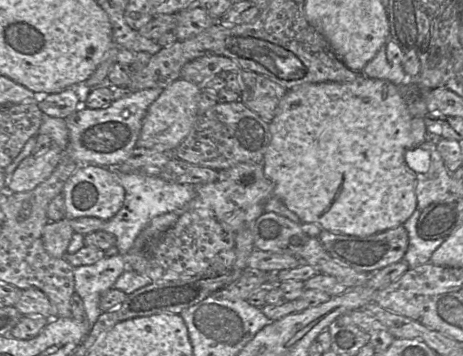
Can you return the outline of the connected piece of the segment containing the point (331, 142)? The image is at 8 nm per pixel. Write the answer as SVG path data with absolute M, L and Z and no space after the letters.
M360 75L355 81L349 83L309 83L287 90L278 104L274 118L269 123L270 142L263 160L264 175L273 183L273 196L294 212L303 223L316 224L322 230L346 235L369 236L403 225L417 208L416 176L405 162L406 152L414 147L411 134L412 118L394 83L368 78L365 75Z

